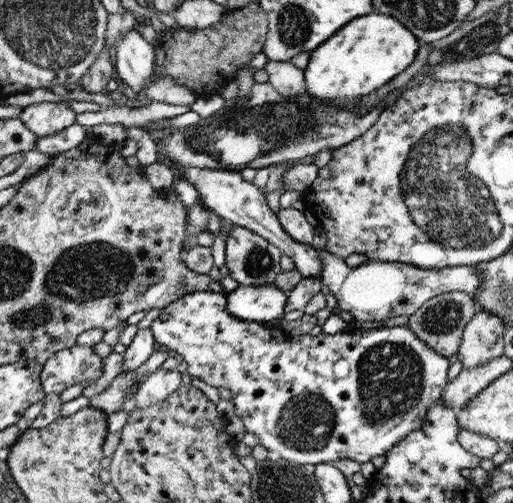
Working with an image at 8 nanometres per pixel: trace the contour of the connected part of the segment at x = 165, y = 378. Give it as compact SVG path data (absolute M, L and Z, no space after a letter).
M162 368L152 372L149 378L141 384L134 396L135 406L138 408L149 408L157 406L169 393L175 391L182 385L182 374L179 371L165 370Z

